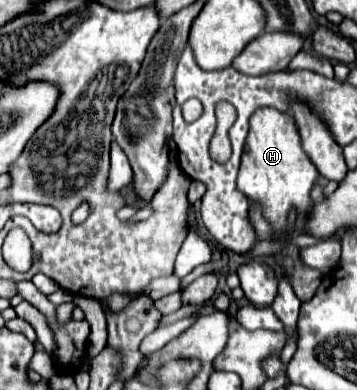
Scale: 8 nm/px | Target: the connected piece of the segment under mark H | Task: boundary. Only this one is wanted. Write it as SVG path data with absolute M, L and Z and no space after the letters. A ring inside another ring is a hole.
M260 108L250 116L250 132L242 152L242 164L238 172L238 188L248 196L250 202L260 202L264 218L276 228L278 240L286 240L288 212L294 206L298 210L296 230L300 232L306 214L312 208L310 190L316 184L318 170L306 158L300 146L300 134L294 118L288 112L276 108Z

